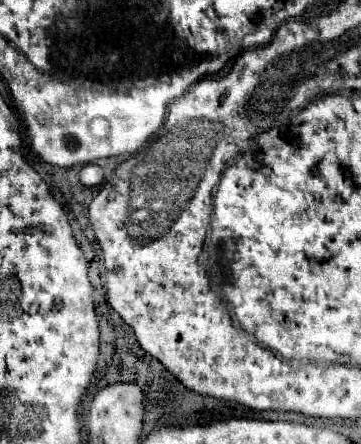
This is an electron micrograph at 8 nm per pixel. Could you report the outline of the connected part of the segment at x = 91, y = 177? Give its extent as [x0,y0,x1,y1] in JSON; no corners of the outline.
[79,164,103,186]

